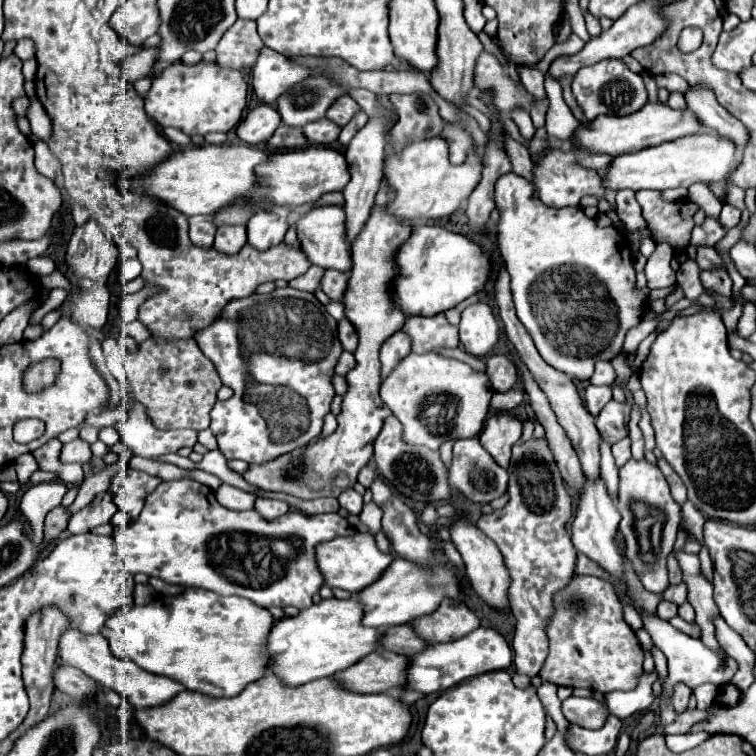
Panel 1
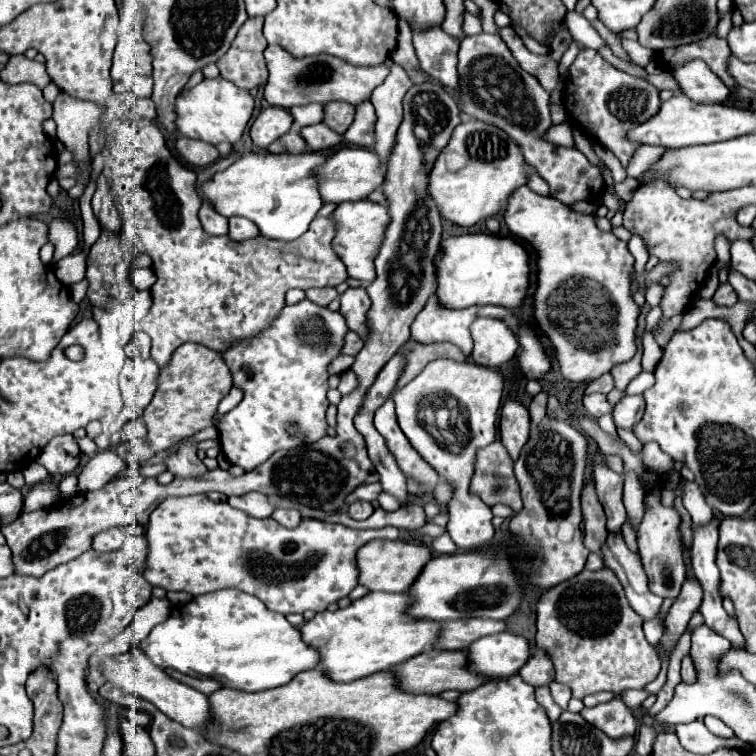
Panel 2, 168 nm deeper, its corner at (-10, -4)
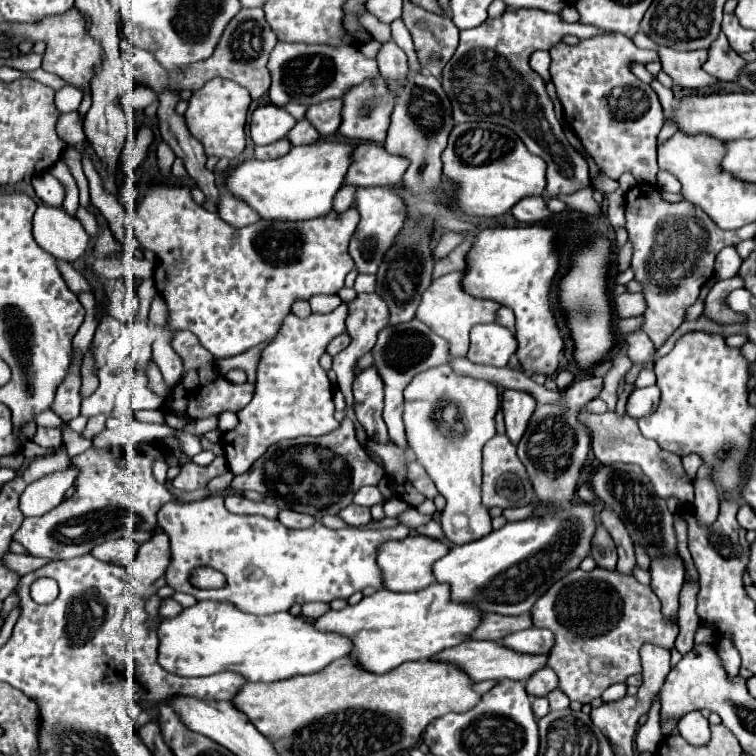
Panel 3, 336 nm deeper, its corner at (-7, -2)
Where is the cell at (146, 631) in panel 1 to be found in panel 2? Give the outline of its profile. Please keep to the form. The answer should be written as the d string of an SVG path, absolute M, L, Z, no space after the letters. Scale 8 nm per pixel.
M219 590L193 598L187 604L173 606L169 618L163 624L157 624L149 636L137 644L139 650L159 668L177 670L195 678L211 678L217 680L223 688L243 690L243 692L259 692L287 684L295 674L303 670L317 668L319 654L311 646L303 644L301 632L293 628L283 614L267 610L263 602L255 596L245 594L241 590Z

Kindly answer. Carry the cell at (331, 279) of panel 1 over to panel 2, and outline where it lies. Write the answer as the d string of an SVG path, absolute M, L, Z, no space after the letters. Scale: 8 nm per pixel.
M359 286L359 288L347 288L347 290L339 296L339 300L341 300L339 312L345 316L347 326L349 326L353 332L357 332L359 336L363 336L363 340L365 340L365 336L367 336L365 314L367 314L367 310L371 308L371 300L369 300L365 288L363 288L363 286Z

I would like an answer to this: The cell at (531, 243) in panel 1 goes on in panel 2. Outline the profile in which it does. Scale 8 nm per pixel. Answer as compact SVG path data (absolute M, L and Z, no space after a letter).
M527 186L517 188L507 202L503 214L505 224L513 236L527 242L537 256L537 288L533 292L533 316L549 340L553 356L559 364L563 378L569 382L591 382L609 372L617 362L627 362L635 356L635 328L639 318L639 306L631 294L633 282L633 256L627 250L627 242L615 238L611 232L599 230L595 216L575 212L571 206L541 196Z

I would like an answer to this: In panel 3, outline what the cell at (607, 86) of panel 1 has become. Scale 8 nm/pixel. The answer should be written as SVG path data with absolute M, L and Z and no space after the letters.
M598 34L574 46L558 42L550 48L550 76L564 106L568 124L594 158L598 170L612 180L630 172L638 182L656 184L656 140L664 124L656 92L632 74L632 64L658 61L656 51L636 48L624 34Z

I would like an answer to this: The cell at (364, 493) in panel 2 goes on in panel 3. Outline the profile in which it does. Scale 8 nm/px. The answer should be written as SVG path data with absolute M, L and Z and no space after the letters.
M364 486L362 490L356 492L354 496L354 504L358 506L366 506L366 508L372 508L376 504L384 504L386 498L382 496L382 492L376 488L376 486Z

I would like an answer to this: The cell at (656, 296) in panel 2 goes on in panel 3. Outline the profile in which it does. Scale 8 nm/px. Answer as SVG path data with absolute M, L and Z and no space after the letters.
M625 292L613 299L614 312L618 318L642 315L646 310L646 301L641 292Z

